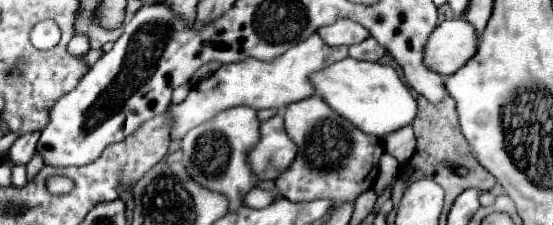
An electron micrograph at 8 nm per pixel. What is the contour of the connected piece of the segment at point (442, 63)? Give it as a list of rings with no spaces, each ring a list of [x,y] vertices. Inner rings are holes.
[[[462,18],[444,20],[428,38],[424,62],[438,74],[448,76],[460,70],[476,54],[476,48],[478,36],[470,22]]]

